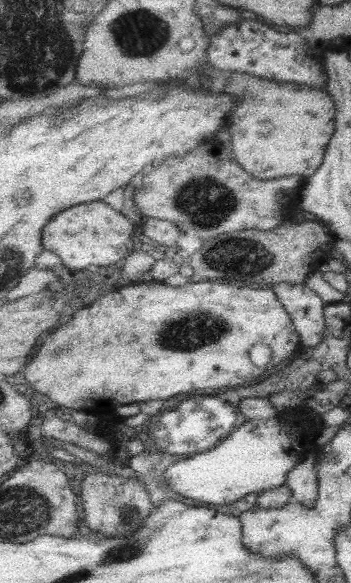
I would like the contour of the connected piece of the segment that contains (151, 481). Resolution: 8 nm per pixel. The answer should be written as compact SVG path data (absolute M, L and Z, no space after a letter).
M156 452L154 454L139 453L132 456L128 467L135 470L138 479L147 485L148 492L152 500L156 500L156 506L160 506L162 500L180 500L184 504L192 506L202 506L202 502L194 502L178 494L174 489L165 483L165 472L171 463L178 463L179 460L168 460L168 454Z

